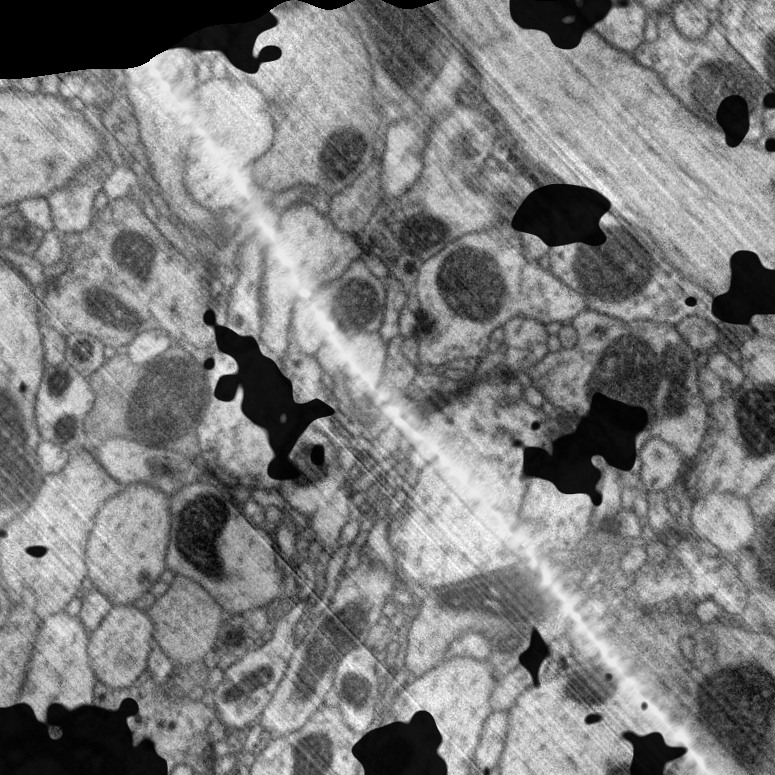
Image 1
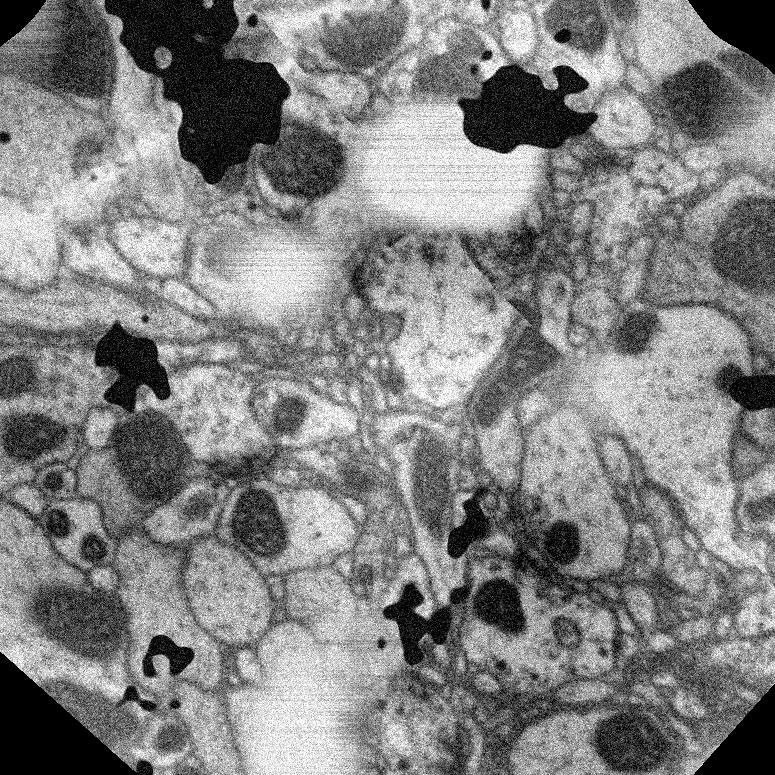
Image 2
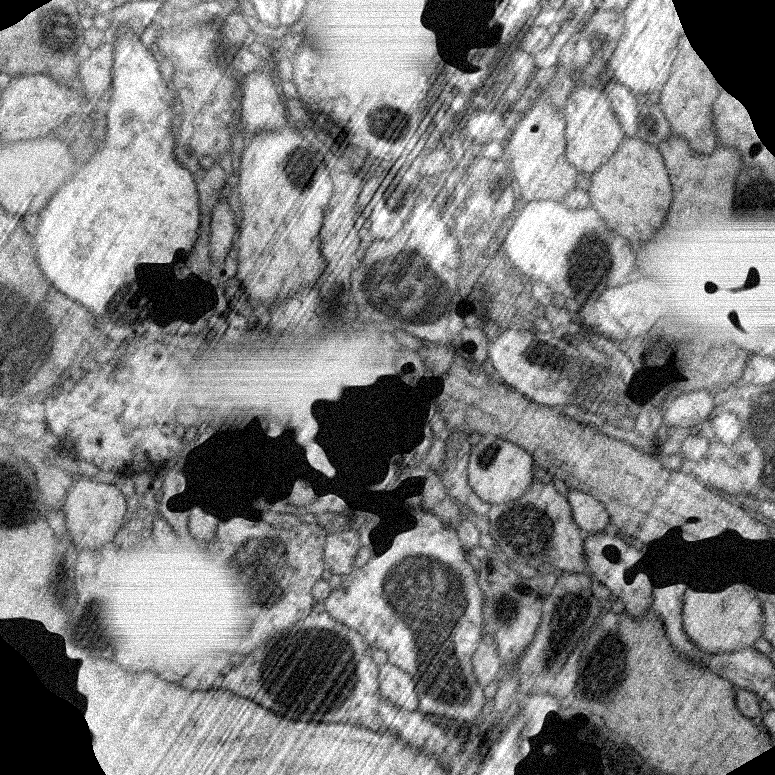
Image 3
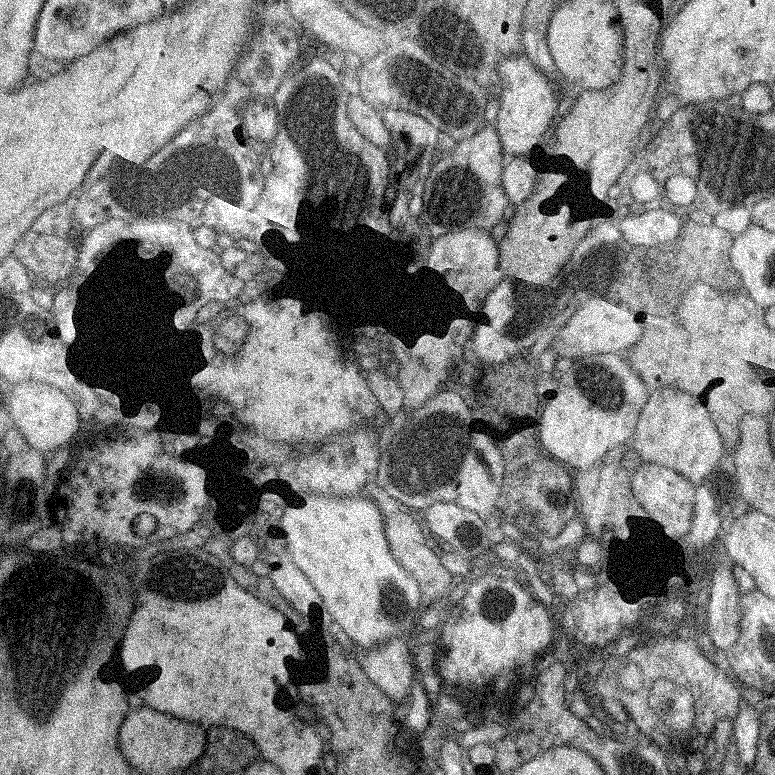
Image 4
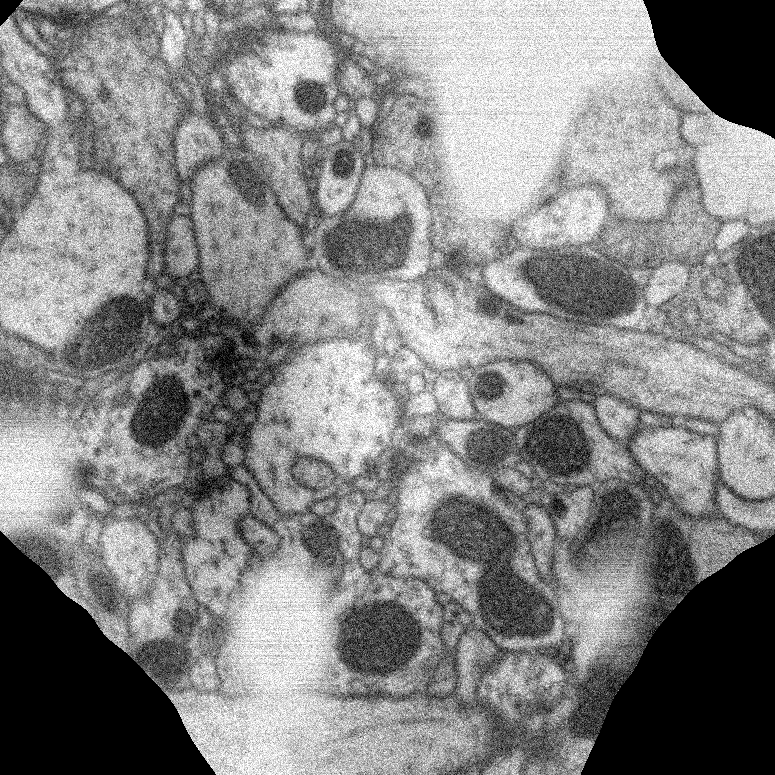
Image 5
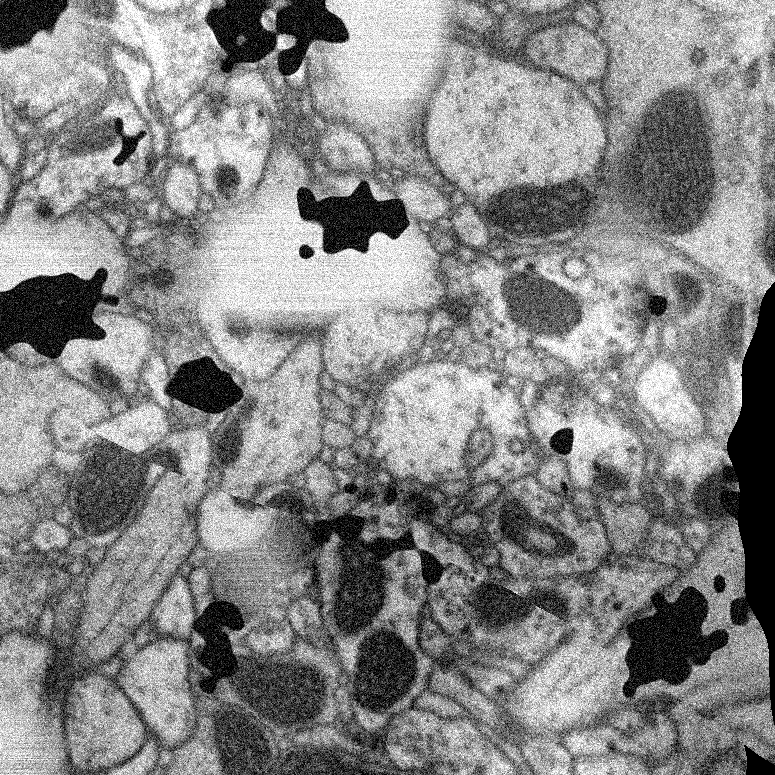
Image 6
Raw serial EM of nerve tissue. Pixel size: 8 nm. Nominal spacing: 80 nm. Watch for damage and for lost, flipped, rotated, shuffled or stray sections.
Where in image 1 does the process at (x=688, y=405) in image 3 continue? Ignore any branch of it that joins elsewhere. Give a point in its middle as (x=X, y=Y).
(x=149, y=345)

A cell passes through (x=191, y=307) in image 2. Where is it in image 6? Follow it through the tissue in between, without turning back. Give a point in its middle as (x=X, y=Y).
(x=173, y=616)

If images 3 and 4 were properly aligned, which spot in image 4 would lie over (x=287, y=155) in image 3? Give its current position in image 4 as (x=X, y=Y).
(x=396, y=632)

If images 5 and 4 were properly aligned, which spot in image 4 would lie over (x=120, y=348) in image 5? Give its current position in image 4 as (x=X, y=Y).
(x=181, y=559)

